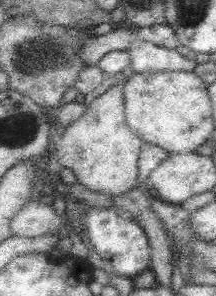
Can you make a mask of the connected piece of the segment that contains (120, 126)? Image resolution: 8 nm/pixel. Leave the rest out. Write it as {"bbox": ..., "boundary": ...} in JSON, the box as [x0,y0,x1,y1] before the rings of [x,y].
{"bbox":[52,84,144,195],"boundary":[[[124,84],[111,86],[107,92],[99,95],[88,104],[87,112],[67,127],[59,138],[52,141],[52,148],[56,151],[60,166],[69,168],[77,177],[79,184],[91,192],[104,195],[123,195],[137,187],[138,160],[144,143],[128,126],[124,107]]]}

